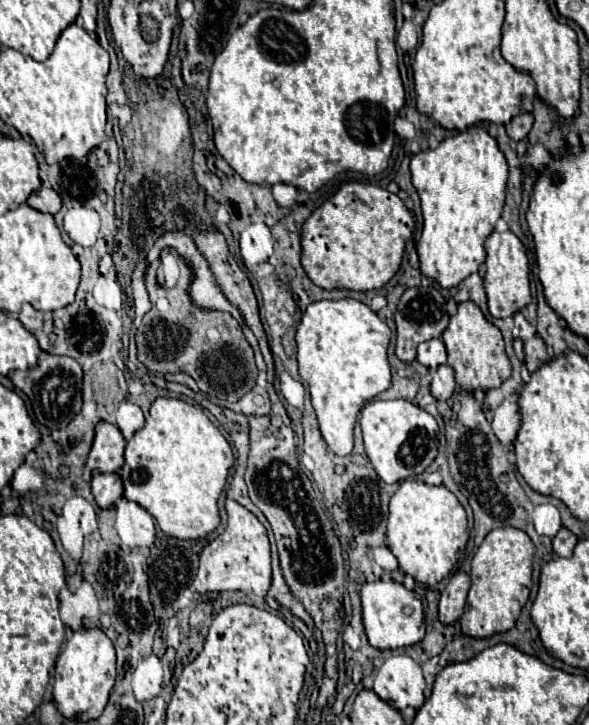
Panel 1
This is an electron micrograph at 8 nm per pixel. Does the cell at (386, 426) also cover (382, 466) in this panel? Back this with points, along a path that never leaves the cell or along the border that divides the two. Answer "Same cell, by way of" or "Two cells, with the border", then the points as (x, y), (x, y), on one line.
Same cell, by way of (390, 446)

